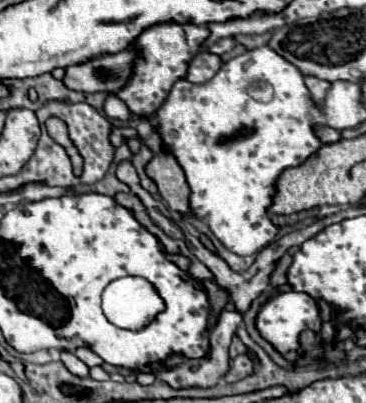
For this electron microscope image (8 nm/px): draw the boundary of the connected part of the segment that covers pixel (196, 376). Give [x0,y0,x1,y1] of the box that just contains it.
[160,311,242,387]

